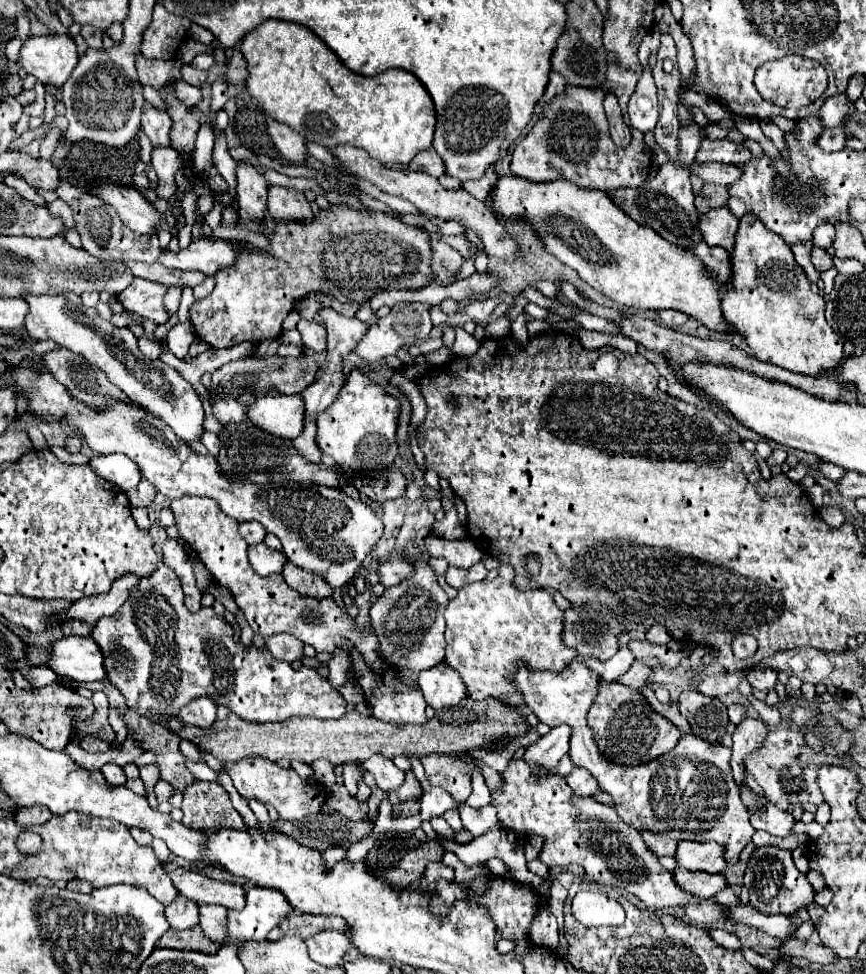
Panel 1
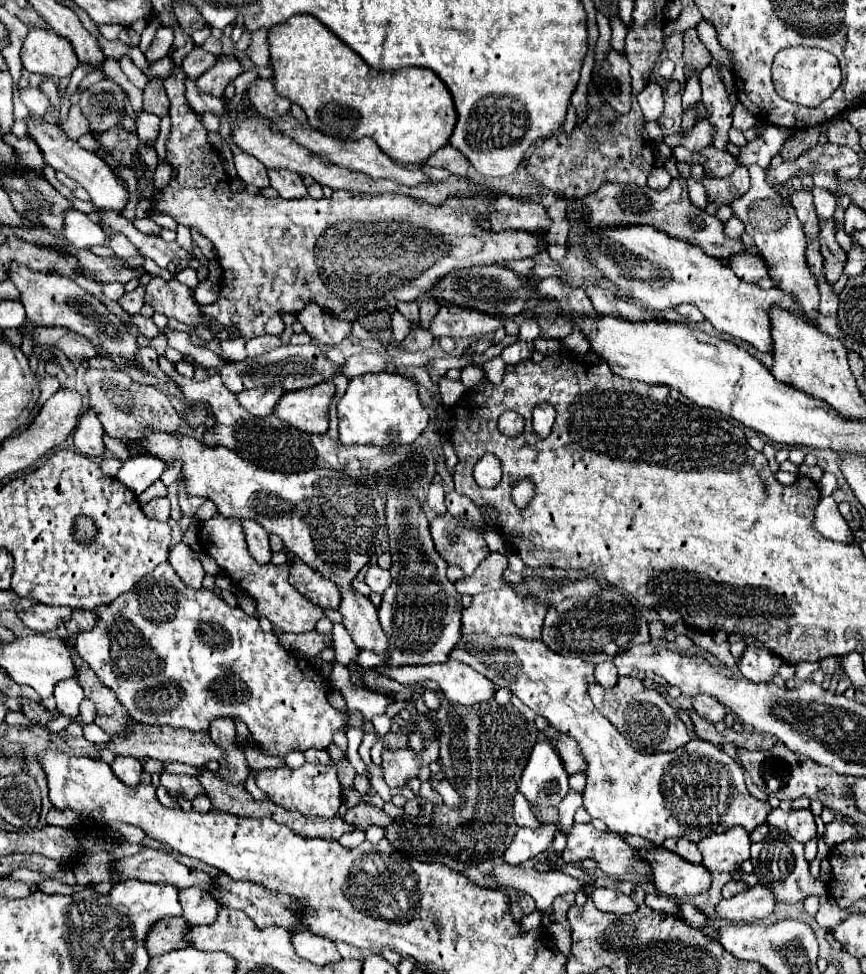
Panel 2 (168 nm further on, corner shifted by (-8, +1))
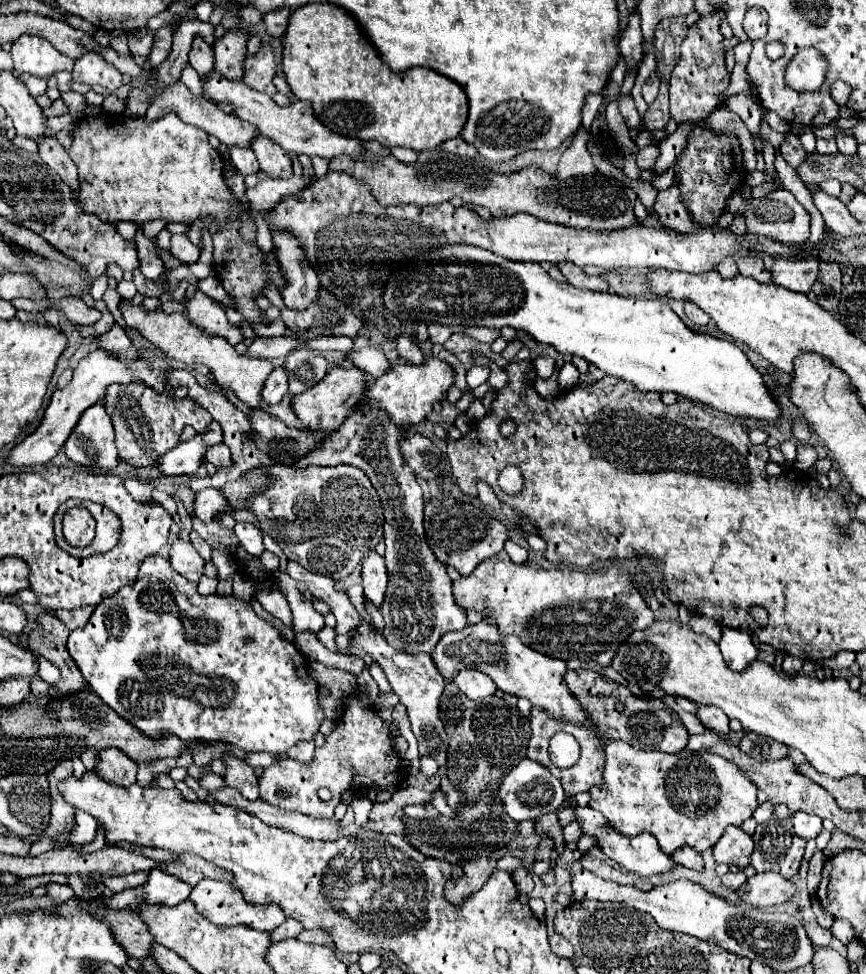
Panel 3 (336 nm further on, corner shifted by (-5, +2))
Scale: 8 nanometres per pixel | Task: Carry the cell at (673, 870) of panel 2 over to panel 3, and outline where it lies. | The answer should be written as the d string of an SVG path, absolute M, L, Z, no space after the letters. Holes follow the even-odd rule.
M577 807L575 813L577 813L577 821L581 821L583 833L595 835L597 841L599 841L601 851L603 851L609 859L617 861L625 871L629 871L629 873L633 873L633 875L639 875L639 877L651 877L651 875L663 875L663 873L675 871L677 863L675 863L667 853L663 853L663 851L659 849L655 837L651 837L649 833L641 833L641 835L637 835L637 837L623 837L621 833L617 833L617 831L603 819L603 815L595 813L591 807Z

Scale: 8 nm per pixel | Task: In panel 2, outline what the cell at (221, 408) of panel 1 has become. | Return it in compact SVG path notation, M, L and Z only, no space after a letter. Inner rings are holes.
M264 386L264 388L254 388L254 390L244 390L236 398L244 410L262 418L274 412L282 394L284 390L280 386Z

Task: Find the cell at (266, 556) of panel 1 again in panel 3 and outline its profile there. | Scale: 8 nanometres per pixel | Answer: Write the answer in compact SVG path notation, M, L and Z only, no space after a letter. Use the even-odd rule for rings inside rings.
M249 521L247 523L237 523L233 531L235 531L241 547L249 555L257 557L257 555L261 555L265 551L265 547L263 547L263 535L261 535L261 531L253 523L249 523Z

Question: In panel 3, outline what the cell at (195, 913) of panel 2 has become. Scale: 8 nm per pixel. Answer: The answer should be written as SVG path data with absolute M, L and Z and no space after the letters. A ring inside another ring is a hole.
M201 881L193 887L189 899L193 901L193 905L197 907L197 911L211 921L213 925L251 925L253 929L263 929L263 931L273 931L275 927L279 927L285 919L285 913L279 909L279 905L253 905L249 901L243 899L243 893L239 889L235 889L233 885L227 885L223 881Z

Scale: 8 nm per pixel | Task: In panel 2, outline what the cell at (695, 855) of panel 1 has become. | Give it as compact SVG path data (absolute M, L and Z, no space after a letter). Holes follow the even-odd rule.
M734 826L722 834L710 834L704 840L698 842L698 848L704 856L702 864L710 870L710 872L734 872L740 868L740 864L744 860L750 858L750 838L746 834L746 830L742 830L740 826Z

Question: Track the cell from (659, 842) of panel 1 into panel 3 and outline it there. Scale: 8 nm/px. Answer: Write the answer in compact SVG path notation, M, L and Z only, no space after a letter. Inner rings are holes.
M689 845L675 849L675 853L671 855L671 859L675 863L679 863L683 867L689 867L689 869L695 869L695 871L703 869L703 857L693 847L689 847Z

